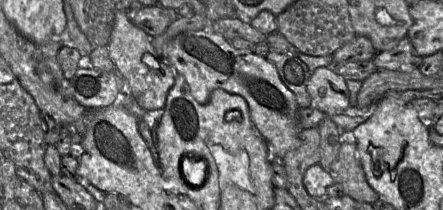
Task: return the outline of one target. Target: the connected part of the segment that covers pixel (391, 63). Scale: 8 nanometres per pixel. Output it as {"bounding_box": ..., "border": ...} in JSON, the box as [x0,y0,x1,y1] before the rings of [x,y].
{"bounding_box":[372,37,421,71],"border":[[[405,37],[393,49],[377,52],[372,62],[378,70],[406,71],[418,68],[421,58],[410,39]]]}

